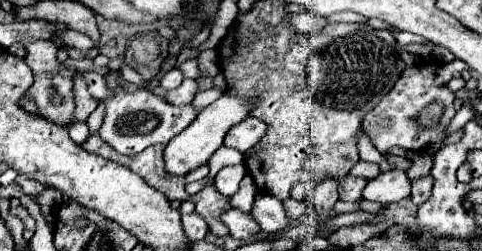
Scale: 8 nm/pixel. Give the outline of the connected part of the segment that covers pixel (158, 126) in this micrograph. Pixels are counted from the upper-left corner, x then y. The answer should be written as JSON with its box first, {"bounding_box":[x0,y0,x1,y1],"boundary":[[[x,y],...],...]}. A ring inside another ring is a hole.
{"bounding_box":[84,72,196,158],"boundary":[[[88,72],[84,76],[86,76],[90,94],[96,100],[104,100],[104,104],[106,104],[106,116],[104,116],[104,124],[100,126],[100,136],[122,156],[132,158],[152,144],[170,142],[176,134],[180,134],[196,118],[194,104],[176,106],[176,104],[170,104],[168,100],[152,94],[150,90],[138,90],[138,92],[118,90],[112,94],[106,88],[104,76],[100,76],[98,72]]]}

